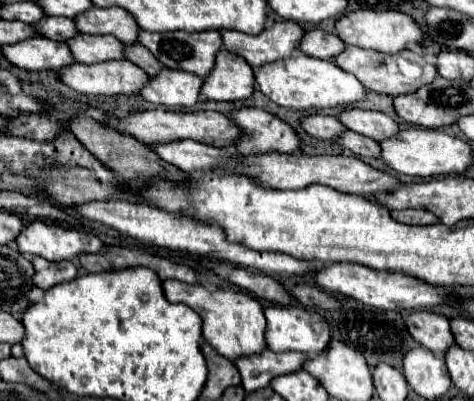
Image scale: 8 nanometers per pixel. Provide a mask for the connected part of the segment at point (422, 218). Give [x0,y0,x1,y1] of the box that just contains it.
[391,208,437,224]

